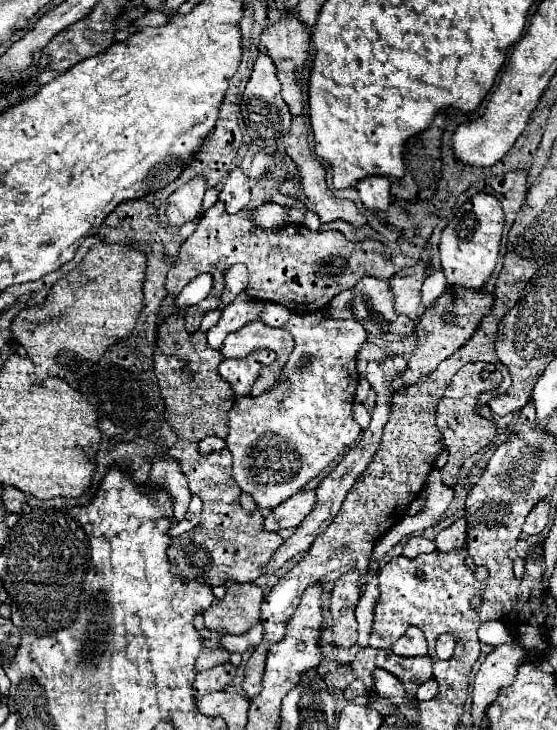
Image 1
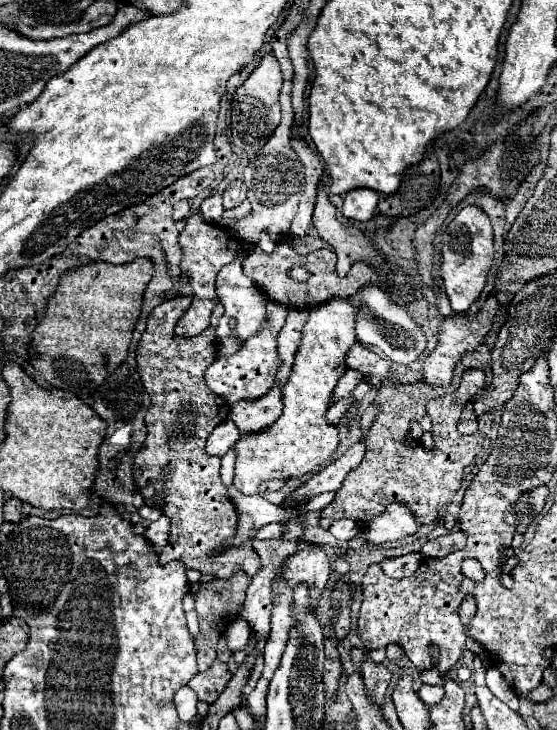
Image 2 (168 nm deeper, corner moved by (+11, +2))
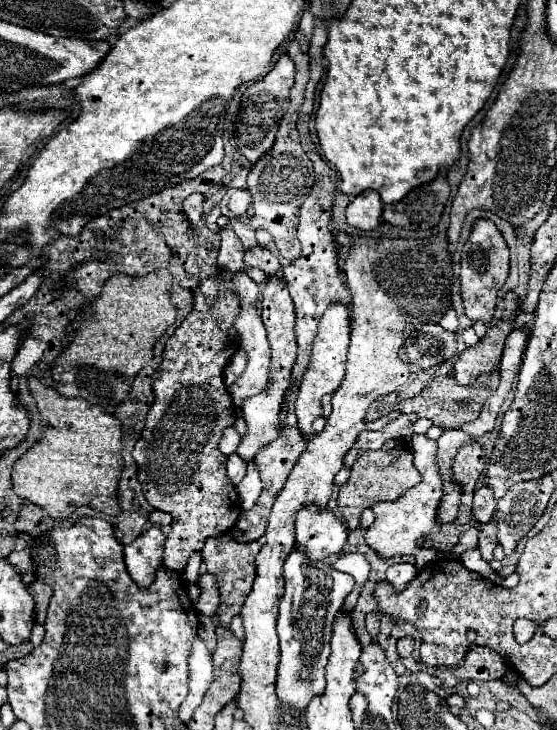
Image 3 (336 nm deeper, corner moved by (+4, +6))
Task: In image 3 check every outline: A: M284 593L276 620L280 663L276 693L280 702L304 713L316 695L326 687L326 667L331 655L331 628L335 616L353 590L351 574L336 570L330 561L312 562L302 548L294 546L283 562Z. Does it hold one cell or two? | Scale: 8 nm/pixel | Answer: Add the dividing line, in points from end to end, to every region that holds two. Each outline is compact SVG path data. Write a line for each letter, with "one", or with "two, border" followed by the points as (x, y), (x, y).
A: one

